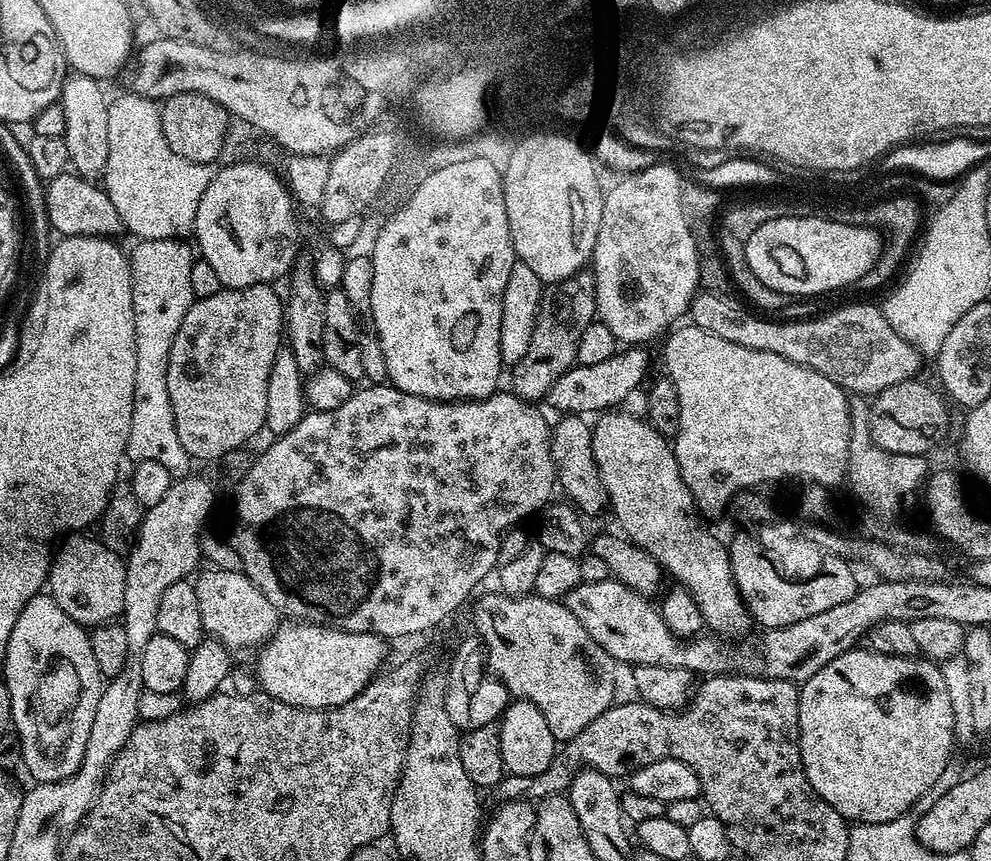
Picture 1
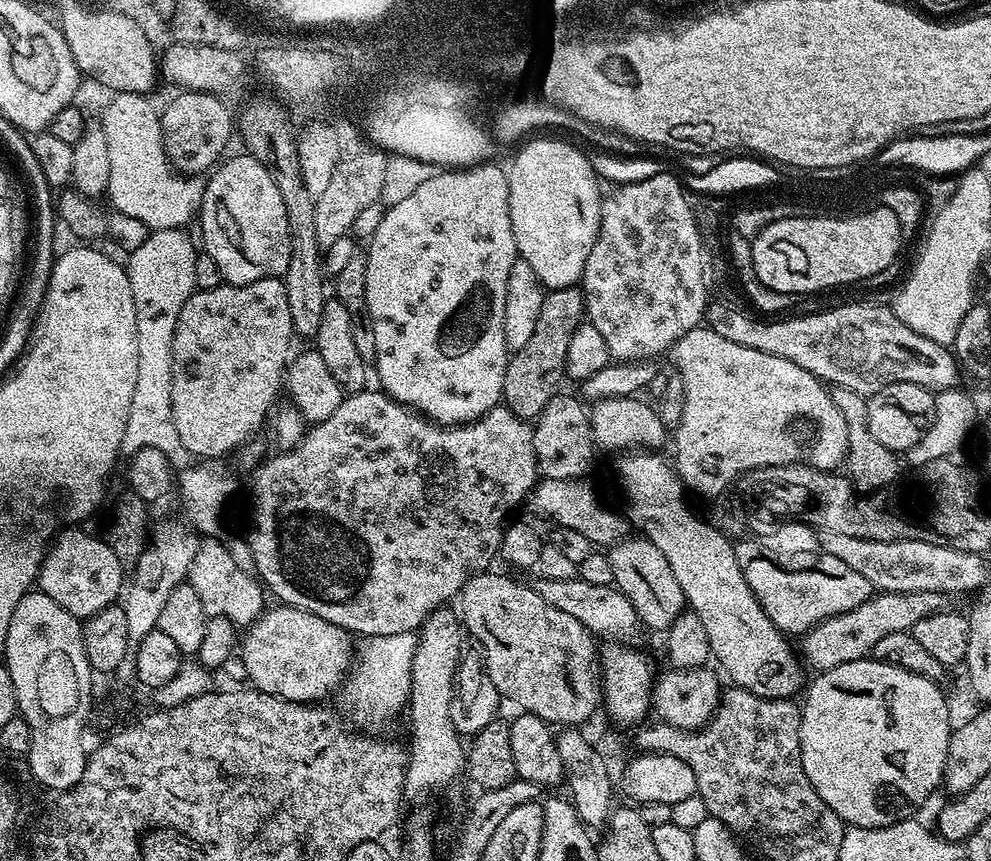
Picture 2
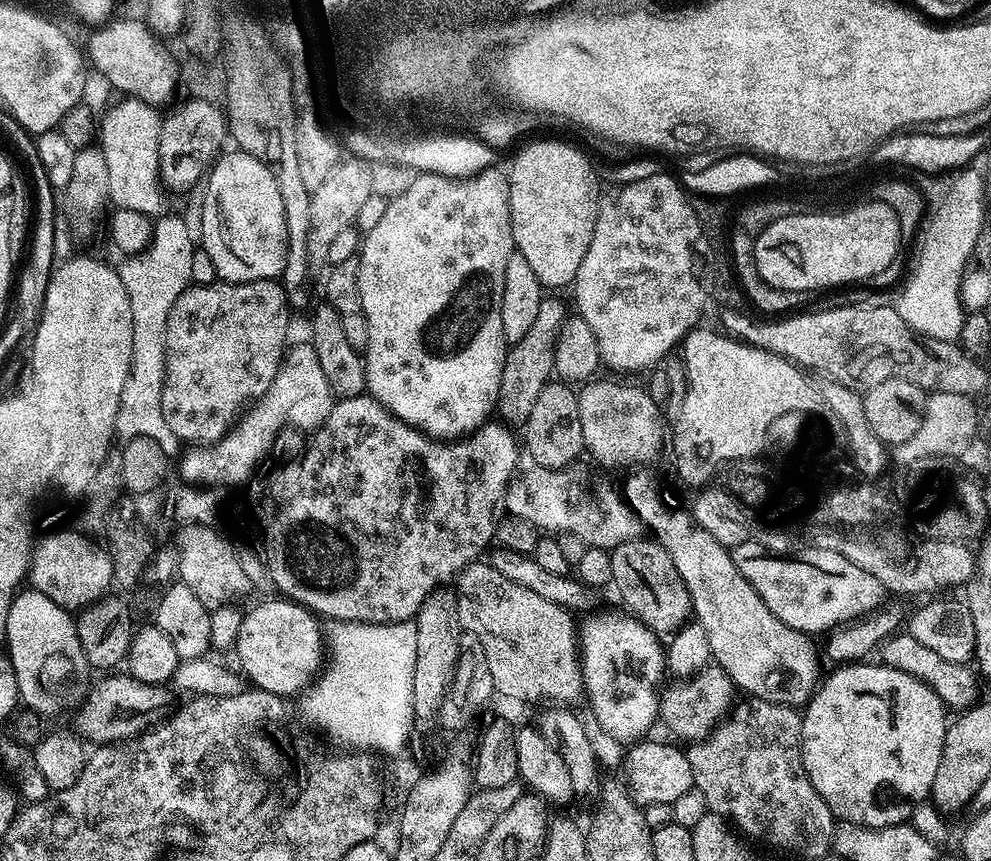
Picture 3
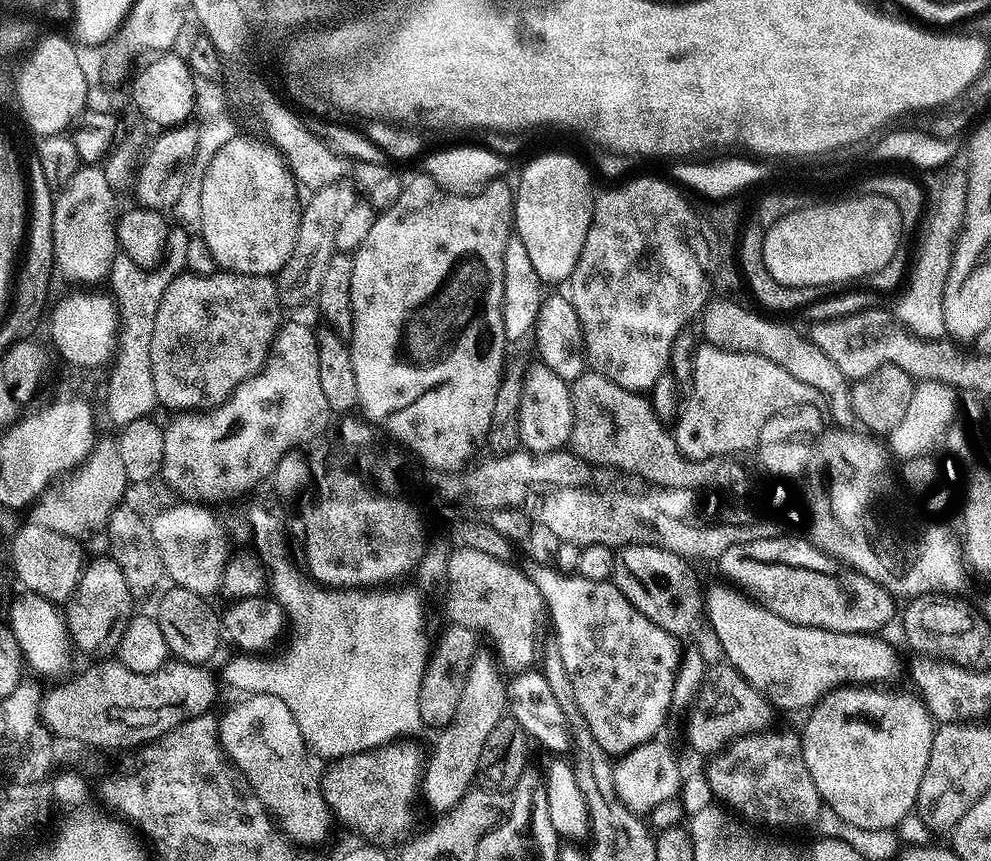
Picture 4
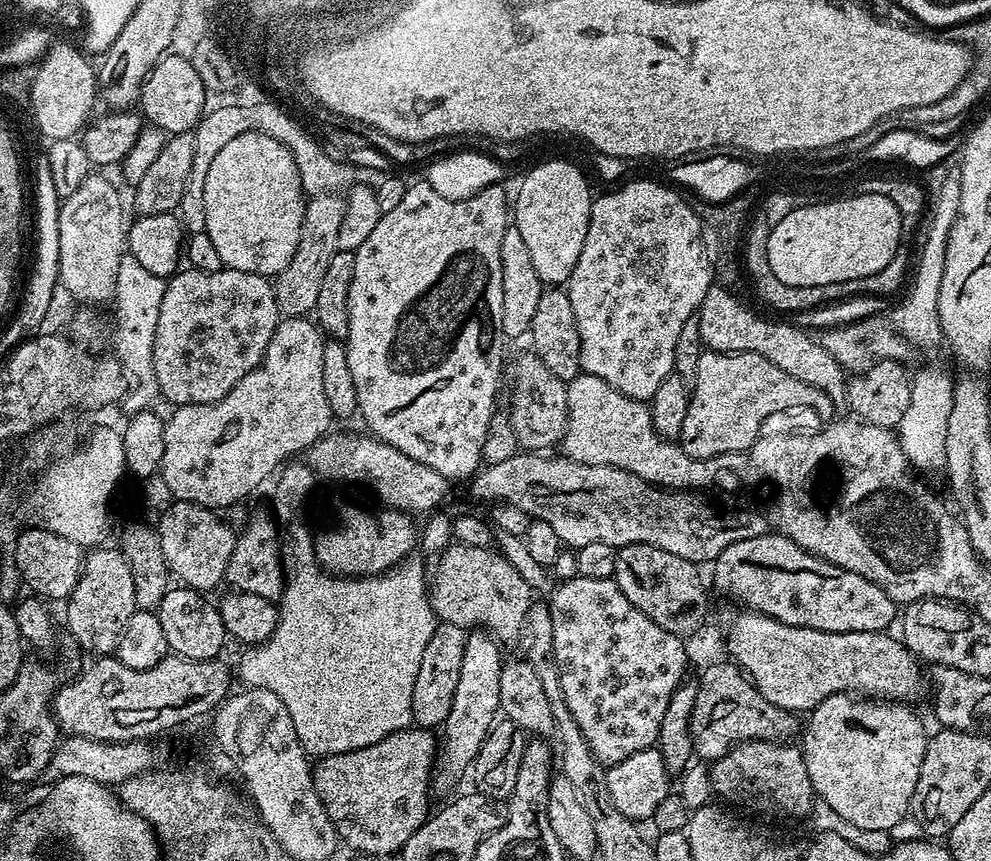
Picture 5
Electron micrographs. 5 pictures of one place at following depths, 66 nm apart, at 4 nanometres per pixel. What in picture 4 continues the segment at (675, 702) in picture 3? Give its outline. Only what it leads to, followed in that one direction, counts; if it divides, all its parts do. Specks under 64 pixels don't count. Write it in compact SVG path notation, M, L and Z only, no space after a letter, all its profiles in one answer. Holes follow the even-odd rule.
M719 663L705 671L702 686L687 713L688 744L696 752L715 754L736 737L759 731L765 725L764 719L772 714L768 701L755 692L731 664Z

